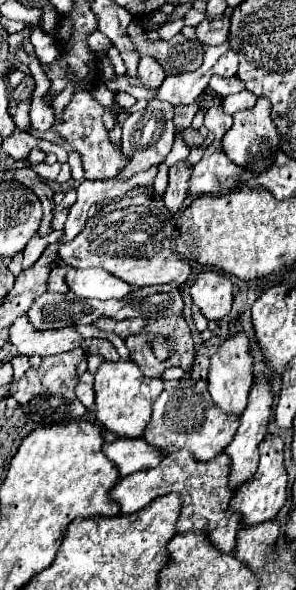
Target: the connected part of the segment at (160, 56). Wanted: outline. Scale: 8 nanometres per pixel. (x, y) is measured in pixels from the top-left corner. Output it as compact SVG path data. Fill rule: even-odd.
M133 21L127 27L127 33L135 43L137 53L155 57L155 61L165 69L165 75L187 73L201 67L203 45L197 39L189 41L179 33L171 41L161 41L161 39L149 41L143 27L137 25L137 21Z

